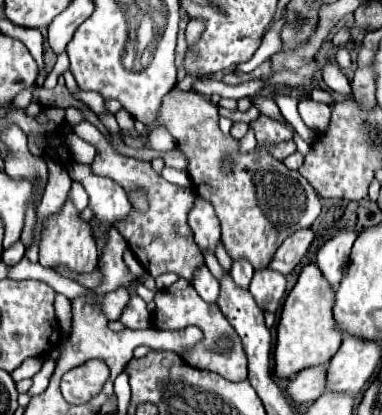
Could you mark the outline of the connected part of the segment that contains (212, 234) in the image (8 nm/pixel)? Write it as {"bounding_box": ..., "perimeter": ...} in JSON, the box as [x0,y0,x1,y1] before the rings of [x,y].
{"bounding_box":[189,190,221,250],"perimeter":[[[195,190],[195,204],[193,210],[189,210],[189,226],[195,234],[195,242],[199,244],[199,248],[209,248],[215,250],[219,238],[221,238],[221,230],[219,230],[219,220],[213,212],[213,206],[209,206],[209,202],[205,202]]]}

